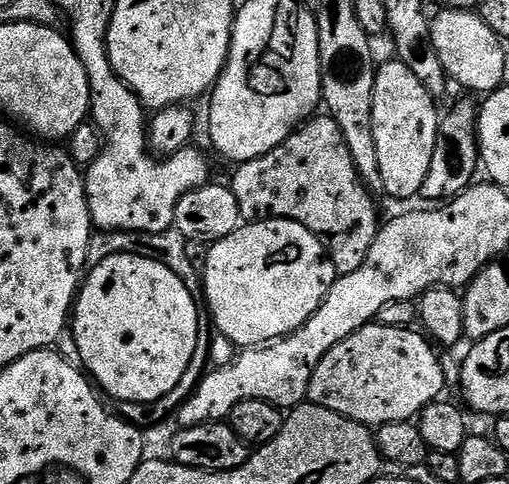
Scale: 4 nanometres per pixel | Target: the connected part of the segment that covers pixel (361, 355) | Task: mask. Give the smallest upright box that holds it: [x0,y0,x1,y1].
[308,323,448,427]

